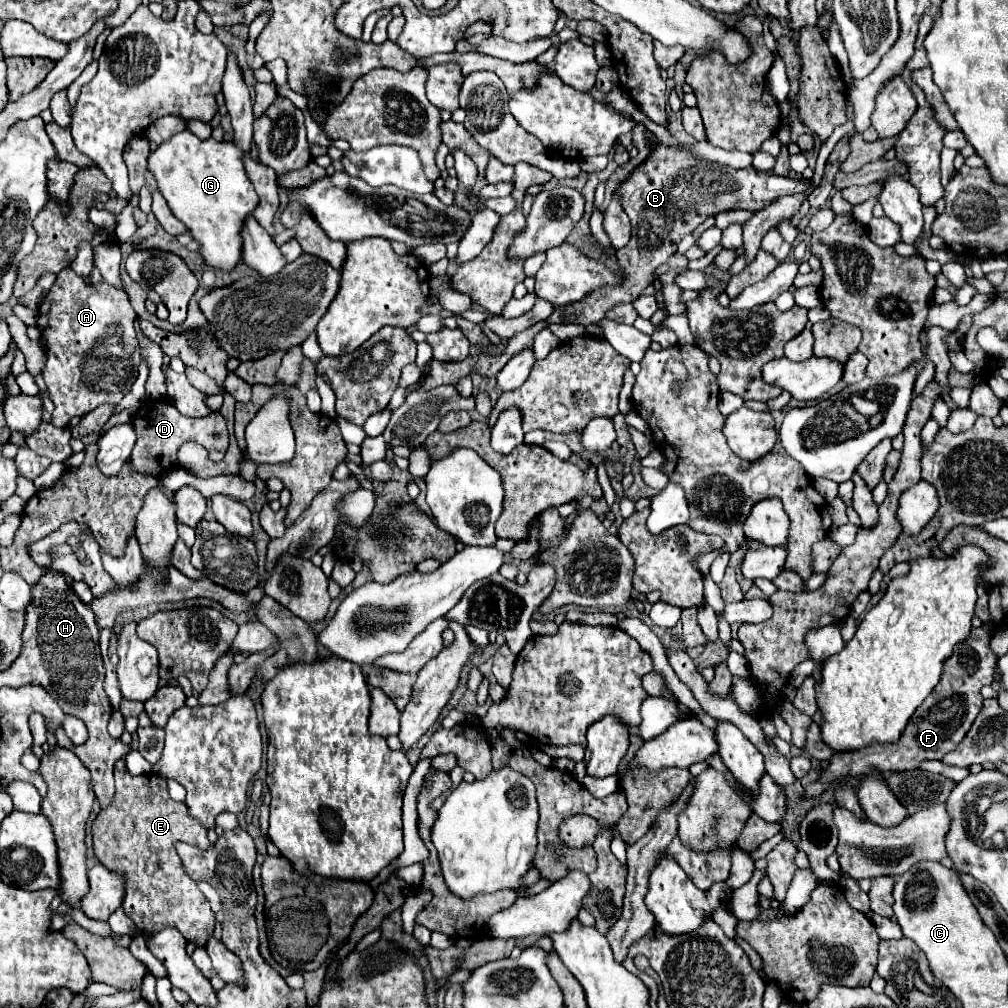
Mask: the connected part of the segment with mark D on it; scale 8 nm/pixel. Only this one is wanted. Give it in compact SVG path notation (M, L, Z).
M168 399L144 401L144 407L138 409L132 425L136 429L138 441L134 445L130 459L138 471L156 473L156 465L160 465L162 469L176 467L176 451L186 441L194 441L206 447L212 461L220 461L228 449L228 427L220 413L210 413L206 417L188 419L188 417L182 417Z

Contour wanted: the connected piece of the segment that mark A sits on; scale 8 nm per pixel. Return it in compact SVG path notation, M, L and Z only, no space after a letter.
M70 267L56 277L52 289L38 307L38 323L36 323L48 357L44 369L44 381L50 391L50 399L54 403L52 423L56 427L68 427L72 417L76 415L82 417L102 403L116 405L130 391L132 383L138 377L138 365L140 365L140 345L134 329L134 319L136 311L126 291L110 285L106 279L102 279L100 283L88 283L82 281Z

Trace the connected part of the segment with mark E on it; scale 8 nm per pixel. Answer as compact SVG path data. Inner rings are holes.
M124 761L114 767L116 795L108 807L102 807L92 821L94 851L100 863L124 877L124 911L136 923L140 933L154 935L164 927L176 927L186 939L194 939L196 945L204 945L214 929L214 913L196 887L196 881L184 873L180 855L176 855L174 843L184 841L198 849L208 849L208 831L200 821L188 817L188 807L174 801L168 795L166 779L150 773L132 777L128 775ZM152 781L150 786L146 783ZM159 788L160 791L158 791Z

